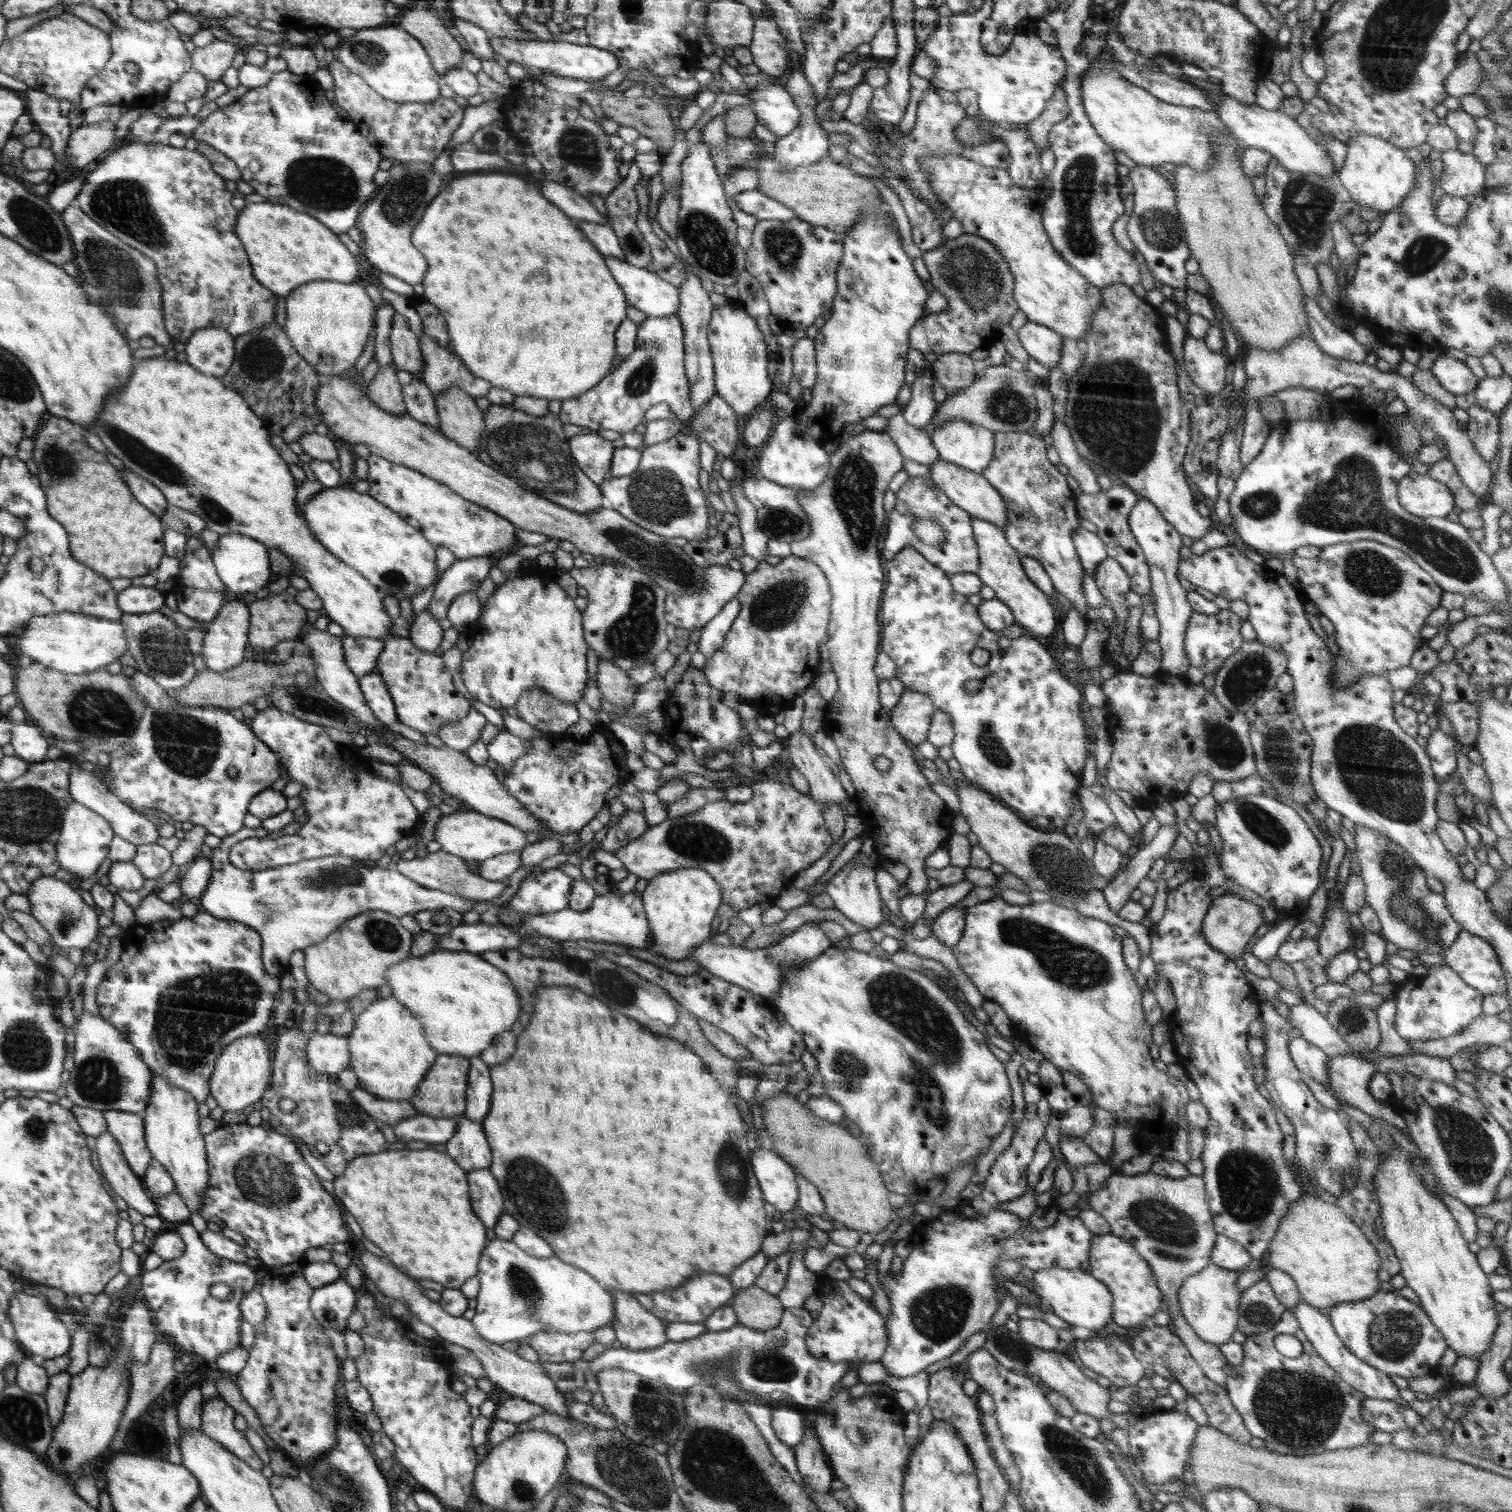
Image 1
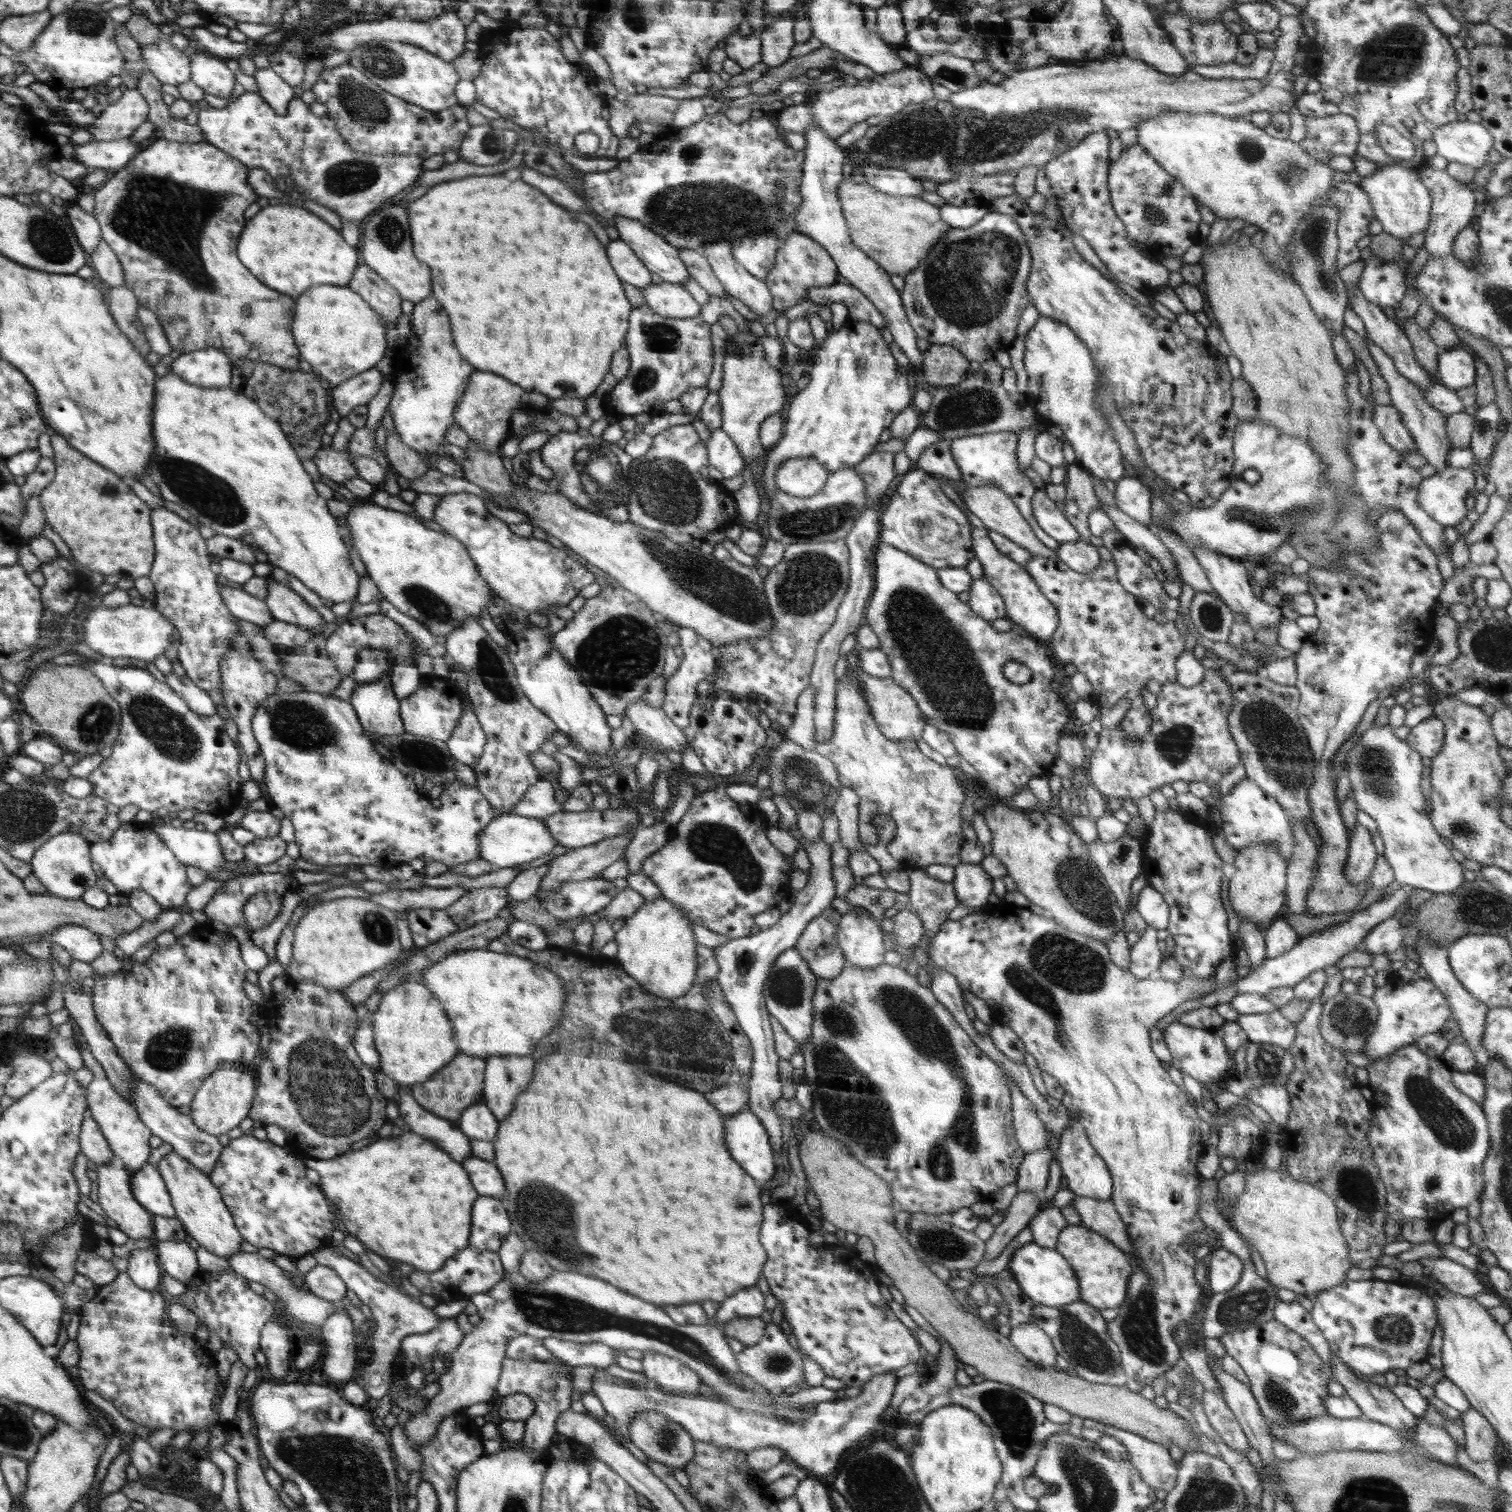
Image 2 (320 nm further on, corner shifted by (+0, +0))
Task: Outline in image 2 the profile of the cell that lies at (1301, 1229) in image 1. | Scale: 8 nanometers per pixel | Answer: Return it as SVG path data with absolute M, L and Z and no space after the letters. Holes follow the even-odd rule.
M1260 1167L1259 1171L1251 1172L1245 1182L1245 1191L1235 1202L1230 1222L1264 1260L1268 1281L1278 1288L1287 1288L1307 1296L1348 1280L1346 1273L1354 1264L1349 1259L1348 1242L1342 1237L1336 1205L1325 1192L1292 1178L1285 1169Z

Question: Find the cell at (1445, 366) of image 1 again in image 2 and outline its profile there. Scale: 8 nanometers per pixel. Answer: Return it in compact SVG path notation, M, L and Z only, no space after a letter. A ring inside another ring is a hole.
M1464 349L1440 351L1437 366L1438 380L1453 389L1466 388L1475 383L1474 355Z

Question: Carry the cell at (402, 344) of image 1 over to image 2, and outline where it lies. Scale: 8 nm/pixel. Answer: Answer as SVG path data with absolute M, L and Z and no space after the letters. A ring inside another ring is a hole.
M367 264L357 266L347 287L359 293L383 317L387 328L396 327L398 316L402 314L402 297L375 270Z

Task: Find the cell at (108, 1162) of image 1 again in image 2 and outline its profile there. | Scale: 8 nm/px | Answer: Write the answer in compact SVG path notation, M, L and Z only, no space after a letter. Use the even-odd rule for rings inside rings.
M110 1162L108 1164L97 1165L97 1180L95 1183L96 1203L99 1212L108 1216L118 1224L118 1230L122 1230L128 1235L130 1243L132 1241L146 1239L150 1237L155 1228L152 1228L152 1213L132 1196L130 1190L130 1174L128 1170L114 1167Z

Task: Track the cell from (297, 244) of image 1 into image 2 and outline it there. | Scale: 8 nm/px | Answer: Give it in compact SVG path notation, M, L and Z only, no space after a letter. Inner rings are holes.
M281 202L278 205L264 203L262 209L248 220L248 228L244 228L244 234L240 236L240 260L264 280L264 284L272 284L278 292L284 292L292 298L298 298L303 292L318 284L348 285L352 275L358 266L358 254L356 247L352 248L342 240L342 236L326 224L322 218L318 218L312 212L306 212L302 205L289 205Z

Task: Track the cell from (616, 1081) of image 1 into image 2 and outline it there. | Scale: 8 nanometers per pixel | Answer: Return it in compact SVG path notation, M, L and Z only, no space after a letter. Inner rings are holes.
M582 1040L578 1042L564 1042L560 1044L560 1048L556 1050L556 1054L552 1056L546 1056L541 1058L538 1062L535 1062L535 1069L531 1083L528 1084L526 1090L522 1090L520 1097L516 1099L514 1103L514 1110L505 1118L503 1122L499 1123L499 1134L496 1135L493 1146L495 1148L495 1164L499 1167L499 1171L503 1175L503 1179L506 1181L506 1195L503 1200L506 1202L507 1212L512 1212L511 1218L511 1233L516 1233L518 1237L522 1238L525 1248L536 1250L548 1259L547 1263L551 1265L553 1270L559 1270L560 1272L584 1272L584 1276L600 1276L602 1280L608 1280L610 1284L616 1284L616 1288L624 1288L624 1292L632 1292L634 1296L644 1296L644 1300L652 1300L652 1304L684 1304L684 1302L704 1302L704 1300L715 1300L715 1302L722 1302L729 1296L735 1294L739 1290L745 1288L752 1288L756 1286L756 1282L762 1275L763 1266L767 1259L767 1252L762 1247L759 1240L759 1230L763 1219L763 1206L760 1201L760 1196L764 1190L756 1186L756 1180L750 1178L744 1170L742 1170L741 1164L734 1162L728 1154L729 1149L726 1150L726 1115L720 1112L715 1106L708 1102L704 1094L696 1092L696 1090L690 1090L690 1088L682 1088L682 1086L676 1086L672 1082L662 1082L654 1076L648 1076L644 1074L642 1070L638 1070L634 1064L630 1062L624 1062L618 1054L622 1054L620 1048L616 1046L596 1046L592 1043L588 1048L588 1044L584 1044Z

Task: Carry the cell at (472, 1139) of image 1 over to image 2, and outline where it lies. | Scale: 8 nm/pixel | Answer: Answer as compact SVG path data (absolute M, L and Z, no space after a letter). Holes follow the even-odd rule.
M471 1155L464 1162L479 1196L496 1196L503 1199L506 1195L506 1181L503 1179L499 1167L482 1157Z

